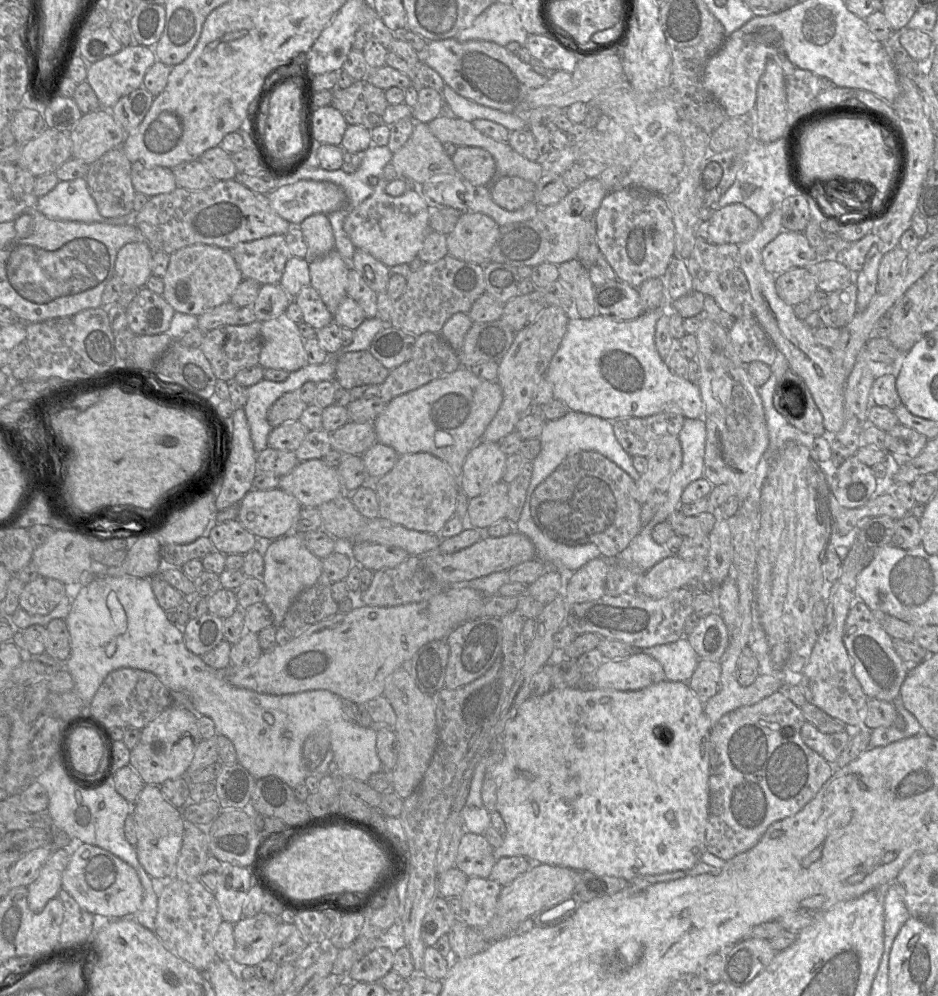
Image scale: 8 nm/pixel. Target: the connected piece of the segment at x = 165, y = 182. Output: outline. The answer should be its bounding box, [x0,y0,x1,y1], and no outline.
[131,162,177,197]

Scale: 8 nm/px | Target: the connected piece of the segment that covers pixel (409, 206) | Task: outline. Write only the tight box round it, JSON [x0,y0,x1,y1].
[343,188,430,267]

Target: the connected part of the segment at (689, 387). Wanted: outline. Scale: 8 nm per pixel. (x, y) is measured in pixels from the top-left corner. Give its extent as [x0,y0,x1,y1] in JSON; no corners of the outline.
[545,306,704,421]

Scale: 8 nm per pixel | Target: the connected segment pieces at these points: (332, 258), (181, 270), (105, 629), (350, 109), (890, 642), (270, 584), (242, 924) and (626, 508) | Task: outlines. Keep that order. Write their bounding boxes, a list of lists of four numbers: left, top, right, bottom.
[[309,249,349,315],[162,244,243,317],[65,576,382,789],[330,79,389,130],[843,600,909,701],[261,532,323,626],[233,911,279,966],[530,451,642,561]]

